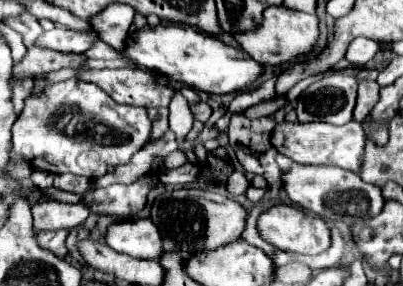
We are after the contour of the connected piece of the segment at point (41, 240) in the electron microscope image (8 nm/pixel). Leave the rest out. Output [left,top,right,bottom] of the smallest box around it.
[38,229,70,257]

